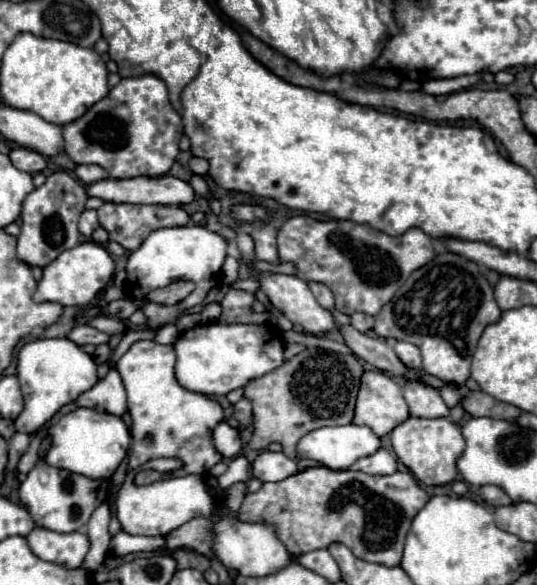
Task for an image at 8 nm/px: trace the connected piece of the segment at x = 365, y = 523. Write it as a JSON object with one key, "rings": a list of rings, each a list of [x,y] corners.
{"rings":[[[312,467],[276,483],[264,483],[256,493],[246,493],[238,513],[244,521],[264,519],[266,523],[274,523],[278,527],[280,541],[296,557],[314,549],[324,549],[330,543],[338,541],[344,543],[358,559],[380,563],[386,567],[396,567],[402,561],[404,539],[410,529],[410,523],[428,499],[430,495],[416,483],[416,479],[410,473],[396,471],[392,475],[374,477],[362,471],[332,471],[328,467]]]}

